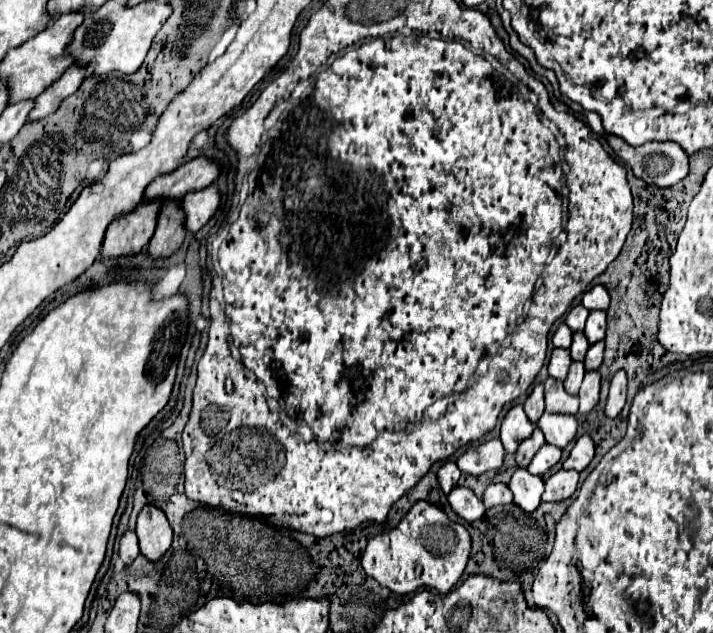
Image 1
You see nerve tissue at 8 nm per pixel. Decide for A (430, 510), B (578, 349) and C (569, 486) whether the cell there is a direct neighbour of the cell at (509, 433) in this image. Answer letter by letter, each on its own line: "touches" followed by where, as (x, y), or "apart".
A: apart
B: apart
C: apart

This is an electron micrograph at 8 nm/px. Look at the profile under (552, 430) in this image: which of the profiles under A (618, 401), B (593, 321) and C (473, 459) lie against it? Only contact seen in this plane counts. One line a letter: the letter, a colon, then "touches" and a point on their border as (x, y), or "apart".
A: apart
B: apart
C: apart

